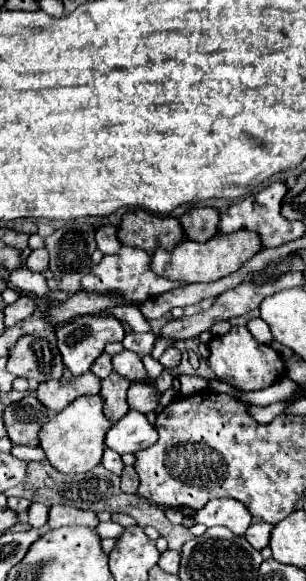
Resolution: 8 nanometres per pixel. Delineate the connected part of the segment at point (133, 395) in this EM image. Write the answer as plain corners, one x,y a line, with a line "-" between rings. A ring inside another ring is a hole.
136,383
128,389
128,405
140,413
150,413
158,405
158,391
152,385

